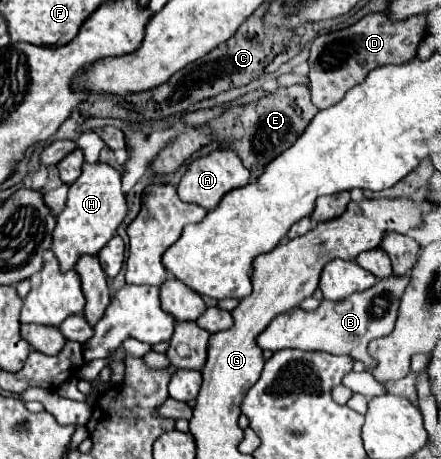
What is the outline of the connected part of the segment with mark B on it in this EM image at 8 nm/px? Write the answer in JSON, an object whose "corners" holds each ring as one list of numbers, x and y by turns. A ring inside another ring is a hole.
{"corners":[[389,275,377,281,375,287,353,293,343,301,327,301,323,299,319,309,303,311,293,309,285,315,279,315,271,321,271,325,257,337,257,345,269,351,281,351,287,347,297,347,303,351,327,351,335,355,351,355,357,361,373,365,367,355,367,343,375,337,389,335,395,329,397,309,403,297,403,291,409,283,411,275]]}

